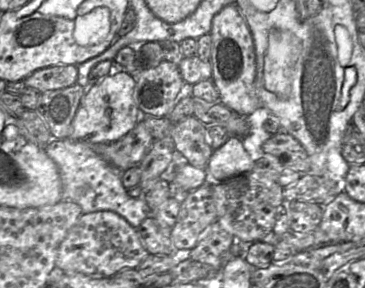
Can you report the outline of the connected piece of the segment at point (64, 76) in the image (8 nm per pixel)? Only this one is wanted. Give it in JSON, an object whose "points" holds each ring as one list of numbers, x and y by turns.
{"points":[[59,65,33,72,23,80,25,88,33,89,40,94,46,91,70,87,77,82,77,65]]}

